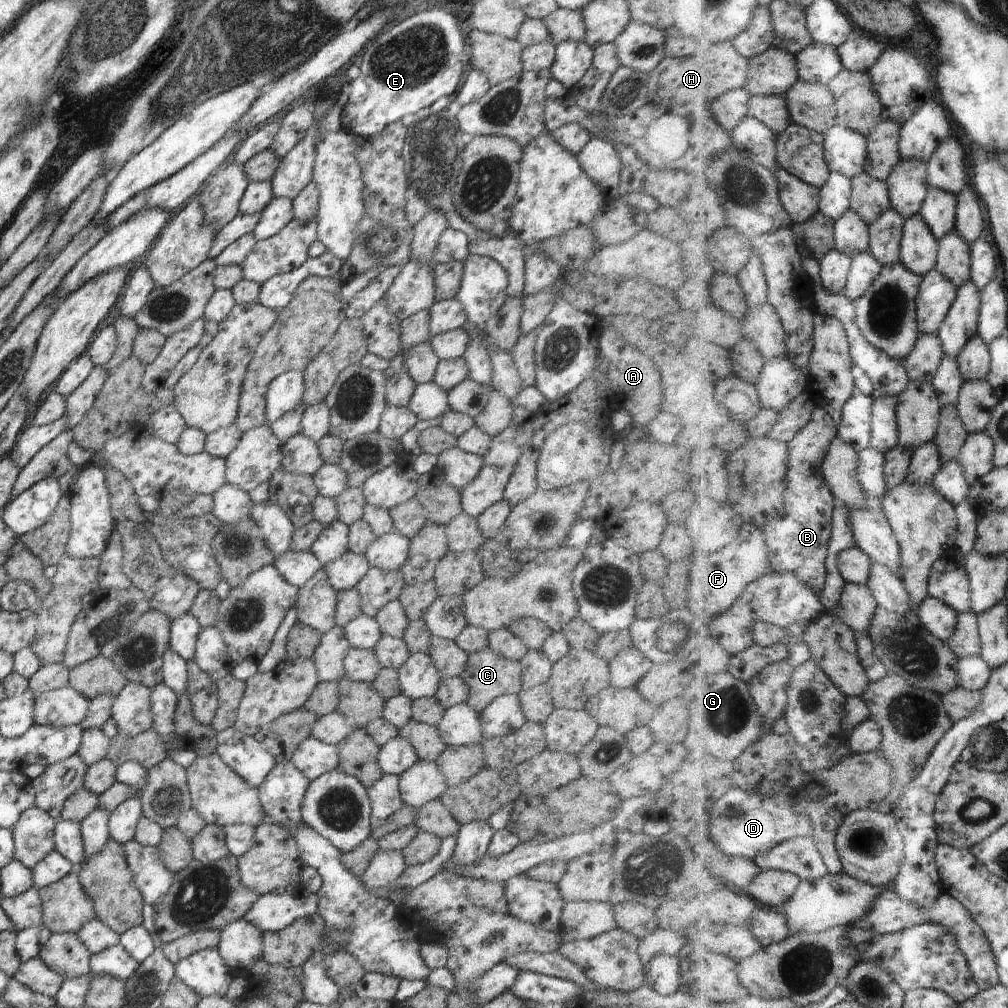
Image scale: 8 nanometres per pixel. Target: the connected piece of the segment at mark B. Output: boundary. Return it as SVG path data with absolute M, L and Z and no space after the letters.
M818 408L814 420L792 440L790 444L790 472L788 472L788 490L784 516L768 522L766 536L770 546L770 556L774 568L782 566L796 578L810 586L814 592L822 594L828 578L828 556L830 540L834 534L834 494L824 478L824 460L830 452L834 438L838 438L836 421L826 408Z

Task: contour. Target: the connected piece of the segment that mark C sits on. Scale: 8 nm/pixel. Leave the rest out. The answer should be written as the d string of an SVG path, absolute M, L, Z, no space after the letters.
M490 647L470 653L459 678L470 690L467 704L480 714L498 696L523 690L521 662L502 658Z

